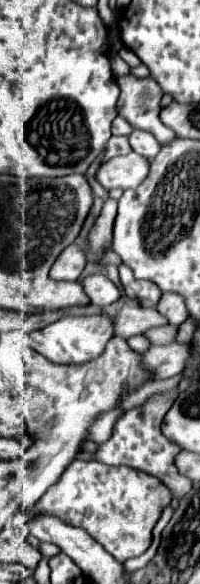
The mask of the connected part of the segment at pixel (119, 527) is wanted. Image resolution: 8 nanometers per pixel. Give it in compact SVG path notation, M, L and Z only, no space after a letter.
M75 460L63 478L51 486L33 508L33 514L51 514L63 522L83 528L115 560L125 562L143 554L151 544L151 530L163 506L171 502L171 492L155 476L127 466L103 466L101 462Z

